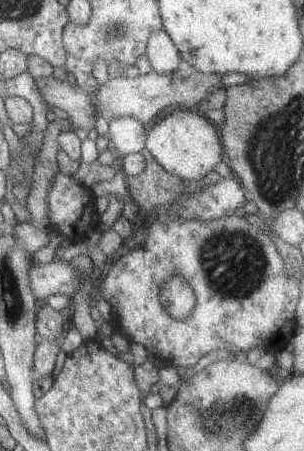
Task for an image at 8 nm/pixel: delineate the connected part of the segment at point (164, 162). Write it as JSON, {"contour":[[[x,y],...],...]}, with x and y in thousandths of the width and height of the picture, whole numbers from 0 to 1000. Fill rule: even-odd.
{"contour":[[[572,239],[523,275],[503,277],[480,293],[477,330],[503,353],[556,386],[609,401],[651,406],[720,359],[737,357],[727,310],[714,299],[711,277],[645,244]]]}

